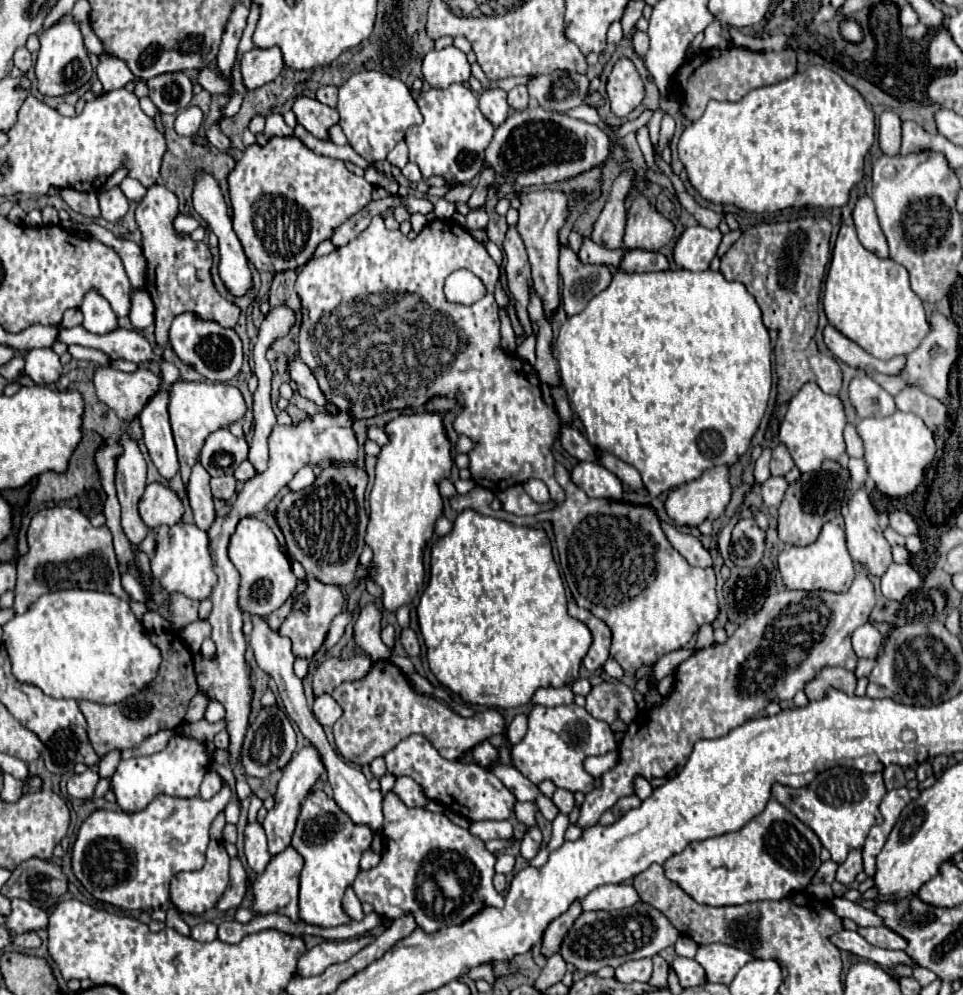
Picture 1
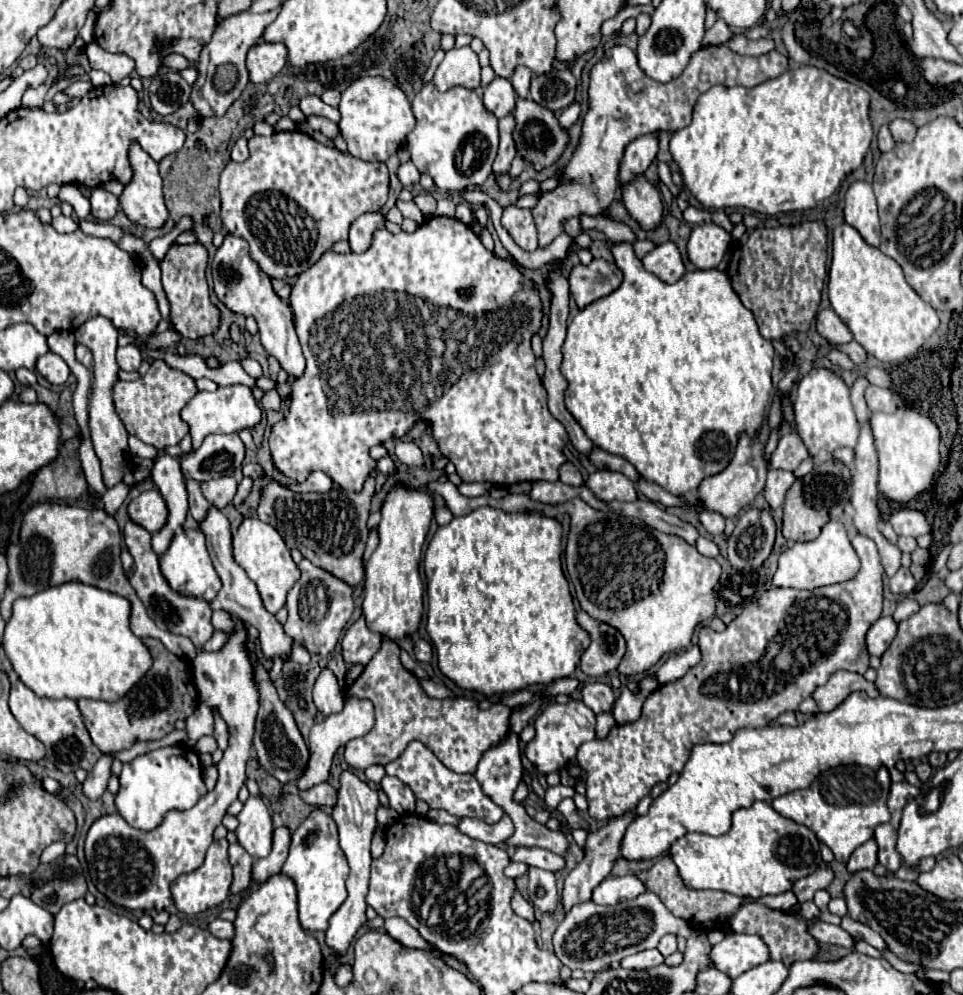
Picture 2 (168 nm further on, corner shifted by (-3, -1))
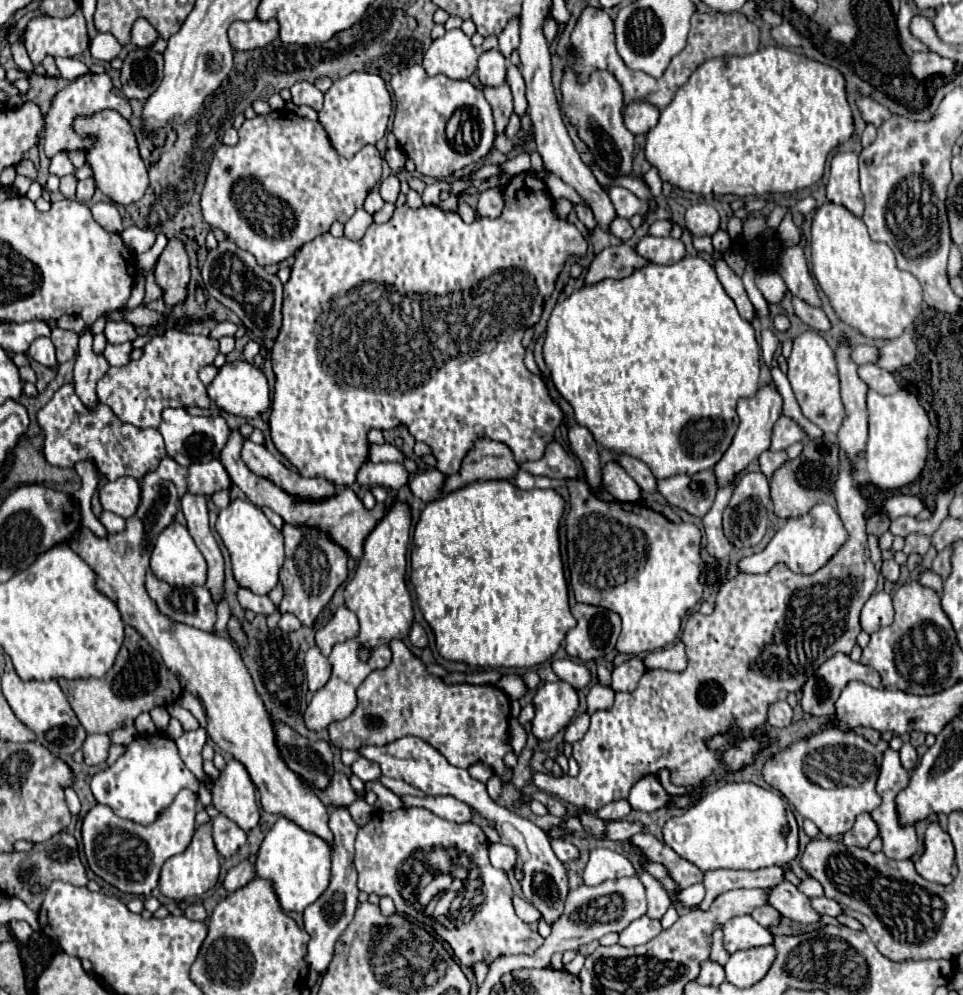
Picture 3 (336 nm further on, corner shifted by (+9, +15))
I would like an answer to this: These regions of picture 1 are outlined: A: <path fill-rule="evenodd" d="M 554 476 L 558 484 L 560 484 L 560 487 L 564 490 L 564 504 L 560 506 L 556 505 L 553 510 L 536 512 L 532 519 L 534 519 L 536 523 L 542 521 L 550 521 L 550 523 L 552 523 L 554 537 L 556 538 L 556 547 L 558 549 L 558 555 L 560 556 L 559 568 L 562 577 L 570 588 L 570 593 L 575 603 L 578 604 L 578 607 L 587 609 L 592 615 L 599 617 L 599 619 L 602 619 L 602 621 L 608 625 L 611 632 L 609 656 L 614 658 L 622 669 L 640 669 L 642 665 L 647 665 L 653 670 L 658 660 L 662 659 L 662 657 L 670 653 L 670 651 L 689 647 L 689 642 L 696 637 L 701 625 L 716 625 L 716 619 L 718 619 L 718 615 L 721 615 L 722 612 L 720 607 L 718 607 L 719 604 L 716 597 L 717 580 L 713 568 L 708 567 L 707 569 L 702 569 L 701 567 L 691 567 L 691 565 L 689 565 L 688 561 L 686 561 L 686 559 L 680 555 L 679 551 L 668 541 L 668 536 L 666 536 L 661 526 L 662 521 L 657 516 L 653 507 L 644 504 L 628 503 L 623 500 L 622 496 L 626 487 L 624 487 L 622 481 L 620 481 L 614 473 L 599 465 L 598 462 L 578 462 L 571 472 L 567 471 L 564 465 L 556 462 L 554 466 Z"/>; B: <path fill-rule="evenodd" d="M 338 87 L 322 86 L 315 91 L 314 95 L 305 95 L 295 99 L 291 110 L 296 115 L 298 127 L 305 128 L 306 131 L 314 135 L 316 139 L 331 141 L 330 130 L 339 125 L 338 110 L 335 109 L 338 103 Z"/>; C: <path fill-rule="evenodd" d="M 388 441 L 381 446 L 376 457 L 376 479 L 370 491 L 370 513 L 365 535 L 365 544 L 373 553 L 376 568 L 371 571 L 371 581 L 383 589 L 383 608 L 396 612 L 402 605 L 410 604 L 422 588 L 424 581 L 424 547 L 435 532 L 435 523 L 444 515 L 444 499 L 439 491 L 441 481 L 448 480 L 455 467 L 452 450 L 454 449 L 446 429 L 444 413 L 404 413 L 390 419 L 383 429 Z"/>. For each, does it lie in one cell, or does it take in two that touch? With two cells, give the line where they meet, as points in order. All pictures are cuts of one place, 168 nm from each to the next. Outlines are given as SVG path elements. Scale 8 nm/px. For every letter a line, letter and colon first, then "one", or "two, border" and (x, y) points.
A: two, border (570, 472), (570, 479), (589, 496), (622, 500)
B: two, border (314, 95), (321, 102), (334, 108)
C: one

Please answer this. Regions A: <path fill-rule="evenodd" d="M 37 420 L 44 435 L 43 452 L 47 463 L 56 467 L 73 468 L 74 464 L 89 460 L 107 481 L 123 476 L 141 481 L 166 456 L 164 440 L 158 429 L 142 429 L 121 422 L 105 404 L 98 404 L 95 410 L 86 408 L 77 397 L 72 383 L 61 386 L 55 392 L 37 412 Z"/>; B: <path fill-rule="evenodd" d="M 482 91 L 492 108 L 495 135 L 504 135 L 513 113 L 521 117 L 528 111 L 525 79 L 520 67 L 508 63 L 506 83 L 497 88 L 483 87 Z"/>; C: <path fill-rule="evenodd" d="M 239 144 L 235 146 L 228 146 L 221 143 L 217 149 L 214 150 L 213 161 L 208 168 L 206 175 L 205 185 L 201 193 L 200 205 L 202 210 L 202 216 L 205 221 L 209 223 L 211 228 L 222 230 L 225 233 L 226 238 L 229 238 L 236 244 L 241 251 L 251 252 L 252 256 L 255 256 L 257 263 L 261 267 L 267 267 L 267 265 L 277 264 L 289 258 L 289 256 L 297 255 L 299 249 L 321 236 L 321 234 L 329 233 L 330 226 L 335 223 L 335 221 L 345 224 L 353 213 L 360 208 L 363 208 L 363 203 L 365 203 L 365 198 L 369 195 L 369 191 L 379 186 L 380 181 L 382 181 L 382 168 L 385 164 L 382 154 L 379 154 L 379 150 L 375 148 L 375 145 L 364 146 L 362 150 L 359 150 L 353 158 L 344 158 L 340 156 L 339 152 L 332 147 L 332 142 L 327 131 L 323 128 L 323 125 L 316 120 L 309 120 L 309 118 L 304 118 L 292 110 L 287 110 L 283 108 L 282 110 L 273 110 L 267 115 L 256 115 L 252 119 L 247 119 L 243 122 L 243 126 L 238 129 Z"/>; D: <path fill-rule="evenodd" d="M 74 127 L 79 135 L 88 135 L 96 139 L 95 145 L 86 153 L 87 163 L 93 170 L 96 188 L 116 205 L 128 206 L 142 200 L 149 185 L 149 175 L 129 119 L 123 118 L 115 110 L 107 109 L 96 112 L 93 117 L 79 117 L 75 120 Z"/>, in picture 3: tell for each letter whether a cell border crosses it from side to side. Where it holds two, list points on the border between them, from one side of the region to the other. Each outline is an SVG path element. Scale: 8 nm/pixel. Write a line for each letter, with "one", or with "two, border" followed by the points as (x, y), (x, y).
A: one
B: two, border (505, 83), (511, 92), (512, 110), (514, 112)
C: one
D: one

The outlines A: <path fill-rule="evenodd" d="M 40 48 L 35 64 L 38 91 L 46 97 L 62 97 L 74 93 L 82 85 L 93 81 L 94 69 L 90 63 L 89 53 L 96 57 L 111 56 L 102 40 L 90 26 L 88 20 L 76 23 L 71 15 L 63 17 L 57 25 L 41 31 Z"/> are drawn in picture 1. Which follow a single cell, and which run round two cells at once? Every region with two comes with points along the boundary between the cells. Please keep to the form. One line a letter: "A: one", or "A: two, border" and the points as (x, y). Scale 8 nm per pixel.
A: two, border (77, 23), (76, 25), (82, 36), (83, 47), (88, 53)

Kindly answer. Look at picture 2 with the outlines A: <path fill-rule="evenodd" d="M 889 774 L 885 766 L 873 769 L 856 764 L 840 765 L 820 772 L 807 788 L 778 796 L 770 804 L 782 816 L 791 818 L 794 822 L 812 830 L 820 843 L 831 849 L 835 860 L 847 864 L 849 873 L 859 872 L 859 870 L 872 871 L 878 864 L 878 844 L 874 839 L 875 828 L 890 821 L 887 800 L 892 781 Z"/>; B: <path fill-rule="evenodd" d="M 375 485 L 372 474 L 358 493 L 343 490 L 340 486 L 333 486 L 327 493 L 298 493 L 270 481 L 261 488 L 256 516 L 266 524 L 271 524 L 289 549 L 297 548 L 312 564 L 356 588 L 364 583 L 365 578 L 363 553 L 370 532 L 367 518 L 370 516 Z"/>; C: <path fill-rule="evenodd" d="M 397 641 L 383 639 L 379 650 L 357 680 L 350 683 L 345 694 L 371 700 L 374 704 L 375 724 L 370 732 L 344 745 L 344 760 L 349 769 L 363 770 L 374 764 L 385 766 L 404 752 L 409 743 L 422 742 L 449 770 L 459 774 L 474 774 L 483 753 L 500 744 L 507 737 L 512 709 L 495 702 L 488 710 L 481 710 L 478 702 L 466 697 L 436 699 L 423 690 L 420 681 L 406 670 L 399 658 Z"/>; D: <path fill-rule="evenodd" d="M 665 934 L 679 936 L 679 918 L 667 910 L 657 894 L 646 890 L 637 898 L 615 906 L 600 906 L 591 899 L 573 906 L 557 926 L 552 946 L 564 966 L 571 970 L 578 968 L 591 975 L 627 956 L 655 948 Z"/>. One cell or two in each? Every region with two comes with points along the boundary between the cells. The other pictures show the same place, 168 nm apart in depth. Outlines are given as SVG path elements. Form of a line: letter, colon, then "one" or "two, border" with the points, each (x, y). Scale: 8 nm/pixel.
A: two, border (873, 838), (871, 837), (861, 843), (850, 854), (846, 863)
B: one
C: one
D: one

